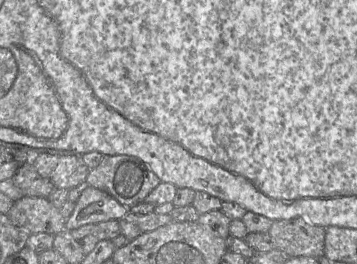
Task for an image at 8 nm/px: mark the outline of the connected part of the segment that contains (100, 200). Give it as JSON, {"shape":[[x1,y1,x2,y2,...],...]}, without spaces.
{"shape":[[87,186,82,192,71,216,66,220,66,231,87,224,99,224,109,220,120,220,129,209,109,194]]}

